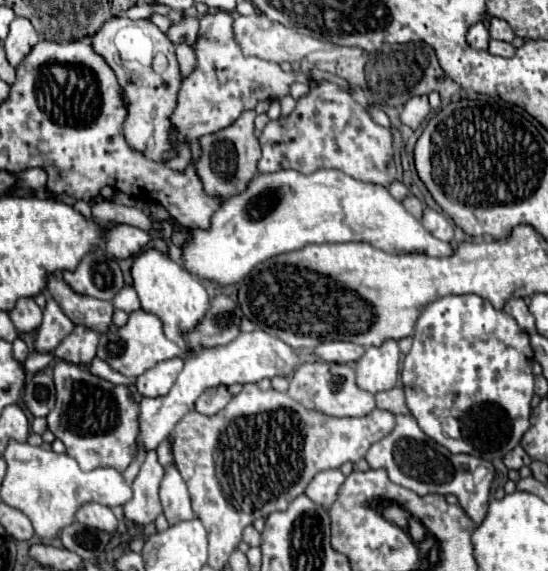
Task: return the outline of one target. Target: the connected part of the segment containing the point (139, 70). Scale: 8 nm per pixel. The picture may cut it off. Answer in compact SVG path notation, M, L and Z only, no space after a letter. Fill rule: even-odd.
M117 16L107 20L101 30L91 36L91 46L111 66L123 90L123 102L127 108L123 134L129 146L155 162L161 162L163 152L175 148L177 154L173 158L167 158L165 166L173 166L173 170L185 170L185 166L189 166L191 162L189 146L185 146L185 142L171 140L173 124L169 122L173 106L177 106L177 90L181 88L179 64L171 40L149 20L135 22L127 16ZM157 58L165 58L163 68L155 64Z

